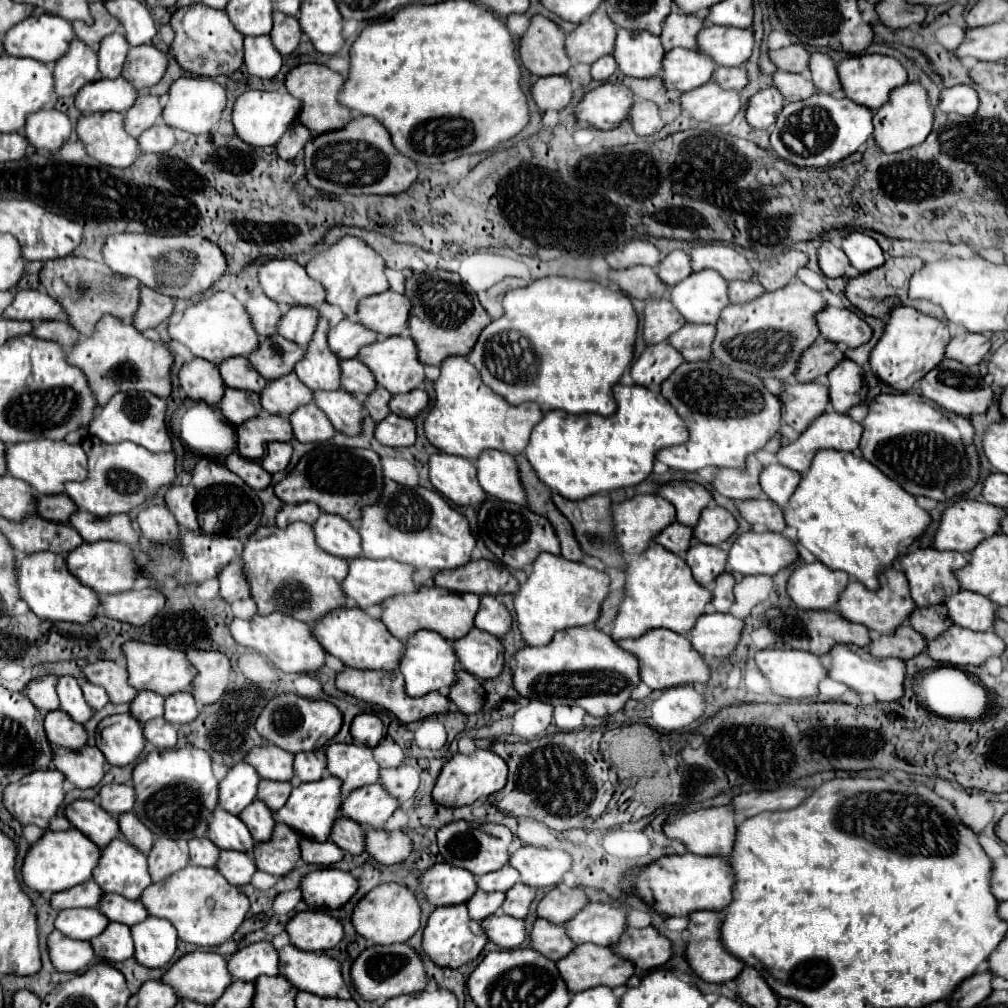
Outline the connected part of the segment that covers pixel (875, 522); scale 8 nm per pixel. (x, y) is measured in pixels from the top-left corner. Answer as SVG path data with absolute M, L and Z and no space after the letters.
M819 450L809 470L801 476L801 482L787 508L783 510L787 526L797 530L797 540L811 554L817 556L831 570L843 570L853 580L859 580L867 588L877 588L877 568L881 564L893 564L901 554L907 552L909 544L923 534L929 526L929 514L917 506L915 498L905 492L897 482L889 480L879 468L873 468L867 460L861 460L853 452L841 450Z

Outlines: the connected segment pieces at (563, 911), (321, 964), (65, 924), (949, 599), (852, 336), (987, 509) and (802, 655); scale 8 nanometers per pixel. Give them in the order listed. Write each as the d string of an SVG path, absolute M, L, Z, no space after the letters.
M559 884L539 902L537 916L553 924L565 924L587 904L589 904L589 896L581 888L569 888L565 884Z
M295 946L279 950L281 976L285 976L297 990L311 992L315 996L351 998L351 992L343 980L339 960L327 954L305 952Z
M97 908L61 910L55 920L55 928L75 940L91 940L99 936L107 924L107 916L101 914L101 910Z
M959 590L957 594L945 596L943 604L953 624L965 626L969 630L991 630L991 624L995 620L995 606L989 598Z
M825 306L815 314L815 322L825 340L847 348L857 348L871 338L871 328L867 322L847 308Z
M957 498L953 500L943 512L941 512L941 522L939 528L933 536L933 548L937 550L957 550L957 552L971 552L983 538L993 536L999 530L999 518L1003 516L1003 508L997 508L987 502L979 500L969 500L969 498Z
M789 648L761 650L755 654L755 664L761 670L761 674L767 678L771 692L783 698L791 698L791 700L803 700L817 694L817 684L827 676L821 658L809 652L801 652L801 650L789 650Z

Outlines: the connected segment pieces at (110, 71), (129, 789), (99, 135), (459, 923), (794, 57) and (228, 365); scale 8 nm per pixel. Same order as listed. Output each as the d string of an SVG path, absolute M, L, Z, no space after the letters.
M109 34L105 36L105 40L101 42L99 48L99 72L105 78L117 78L123 72L125 60L127 60L127 52L129 52L129 42L125 40L123 34Z
M107 784L99 792L99 802L109 814L131 812L135 804L135 788L131 784Z
M119 112L81 116L77 136L85 144L87 154L105 166L127 168L141 154L137 138L125 132L125 114Z
M467 904L441 906L441 908L437 908L429 916L427 926L425 926L425 932L423 932L423 948L425 948L425 952L437 964L445 964L449 968L459 968L461 964L475 960L481 954L481 950L485 948L487 942L489 940L485 936L485 930L481 928L481 924L469 918Z
M793 44L787 48L779 48L779 50L771 50L769 52L773 64L783 70L783 72L807 72L809 70L809 58L811 52L803 46L803 44Z
M243 356L227 358L221 364L217 364L217 368L221 372L225 386L229 386L229 388L261 392L261 388L267 384L267 380L263 376L259 376L257 370Z

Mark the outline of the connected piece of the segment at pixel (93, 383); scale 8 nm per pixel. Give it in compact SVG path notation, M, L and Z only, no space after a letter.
M103 316L91 336L79 338L79 342L67 352L67 362L77 366L93 390L97 398L97 408L103 408L109 398L117 392L153 392L159 398L167 398L171 394L171 378L169 370L173 364L173 356L165 348L163 342L153 342L137 332L131 324L123 324L113 316Z

